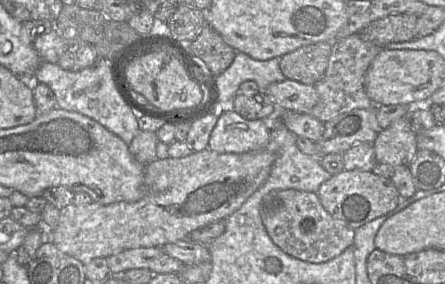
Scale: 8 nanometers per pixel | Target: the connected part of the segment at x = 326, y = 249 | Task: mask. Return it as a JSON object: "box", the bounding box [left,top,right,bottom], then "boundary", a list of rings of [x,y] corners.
{"box":[261,190,355,261],"boundary":[[[273,190],[262,201],[261,217],[273,242],[288,255],[302,261],[329,261],[354,243],[355,230],[333,218],[322,206],[316,192]]]}

